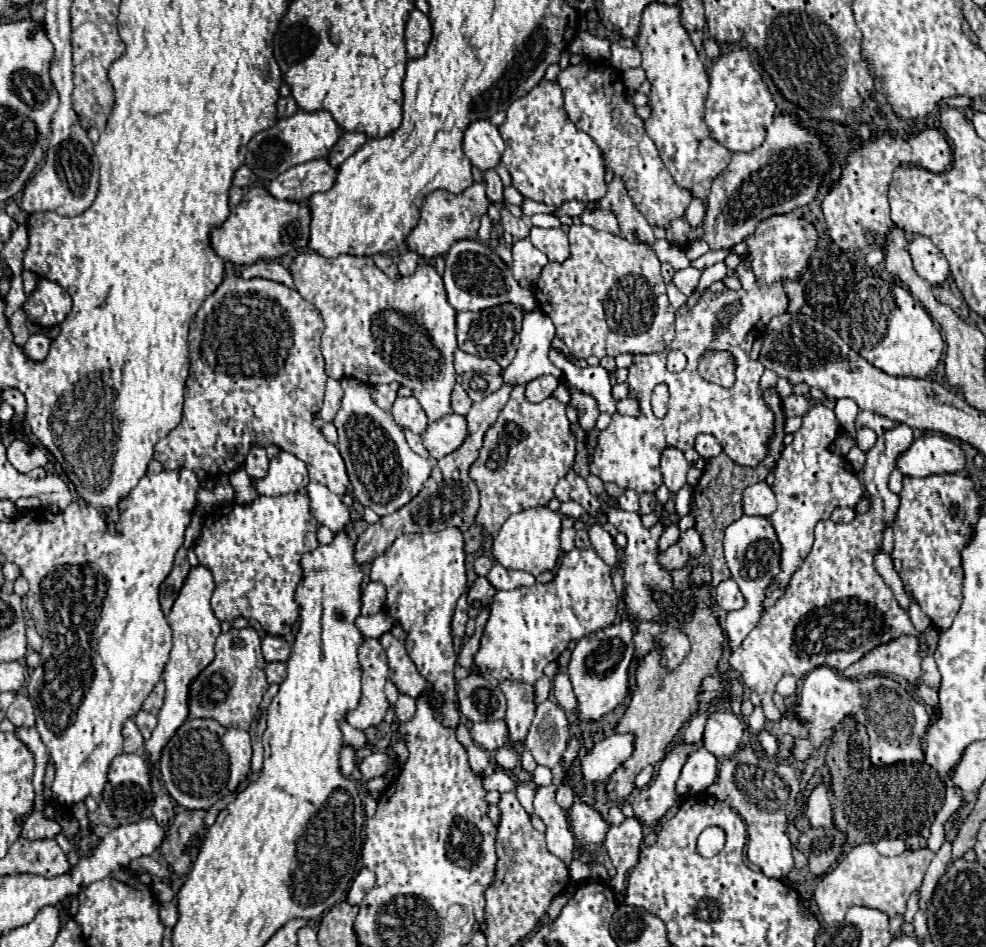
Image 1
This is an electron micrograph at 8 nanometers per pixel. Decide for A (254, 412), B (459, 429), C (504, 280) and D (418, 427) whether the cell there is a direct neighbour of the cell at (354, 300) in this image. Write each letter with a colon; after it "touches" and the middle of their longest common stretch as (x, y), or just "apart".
A: touches (322, 330)
B: touches (441, 417)
C: touches (446, 296)
D: touches (421, 407)

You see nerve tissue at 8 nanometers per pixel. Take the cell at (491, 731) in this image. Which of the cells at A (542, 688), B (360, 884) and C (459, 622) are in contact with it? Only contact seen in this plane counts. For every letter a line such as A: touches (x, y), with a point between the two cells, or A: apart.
A: apart
B: apart
C: apart

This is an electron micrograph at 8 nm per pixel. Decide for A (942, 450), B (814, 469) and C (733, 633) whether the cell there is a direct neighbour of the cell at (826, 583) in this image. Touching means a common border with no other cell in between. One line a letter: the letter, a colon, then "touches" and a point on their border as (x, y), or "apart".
A: touches (903, 452)
B: touches (799, 565)
C: touches (750, 630)

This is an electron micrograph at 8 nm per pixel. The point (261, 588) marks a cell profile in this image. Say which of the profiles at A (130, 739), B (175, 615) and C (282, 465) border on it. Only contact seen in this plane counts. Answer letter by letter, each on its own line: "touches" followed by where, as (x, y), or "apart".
A: apart
B: touches (213, 593)
C: touches (281, 494)

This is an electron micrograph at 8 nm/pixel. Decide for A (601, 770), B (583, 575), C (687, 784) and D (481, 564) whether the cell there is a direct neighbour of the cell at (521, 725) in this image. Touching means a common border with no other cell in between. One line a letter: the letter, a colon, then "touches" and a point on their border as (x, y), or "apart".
A: apart
B: touches (516, 680)
C: apart
D: apart

